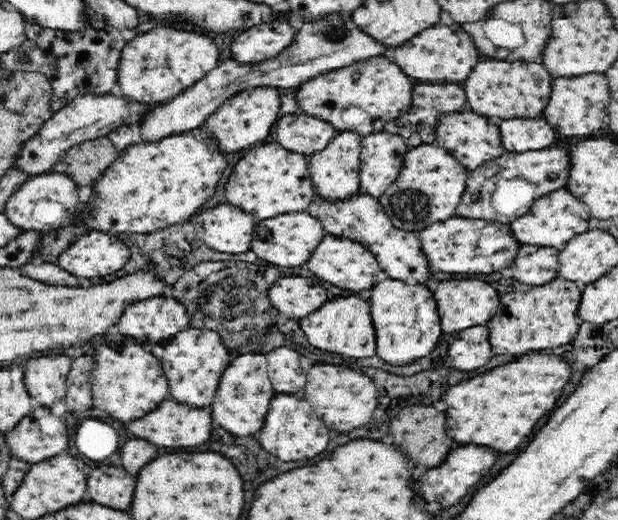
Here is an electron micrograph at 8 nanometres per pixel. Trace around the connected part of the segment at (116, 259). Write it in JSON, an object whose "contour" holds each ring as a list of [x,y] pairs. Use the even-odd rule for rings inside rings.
{"contour":[[[99,231],[76,236],[58,255],[58,265],[82,277],[106,275],[128,259],[128,247],[116,237]]]}

